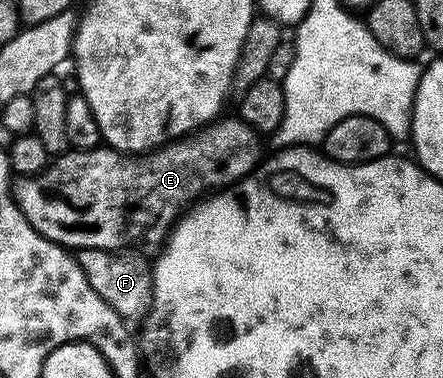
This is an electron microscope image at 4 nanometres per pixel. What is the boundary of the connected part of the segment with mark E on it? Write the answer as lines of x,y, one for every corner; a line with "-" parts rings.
237,116
226,117
219,117
201,130
175,140
147,156
127,156
113,148
71,149
65,154
57,155
41,178
24,178
17,183
18,207
29,220
30,227
49,242
57,242
63,248
118,252
130,248
126,246
133,242
147,242
148,245
157,247
165,243
175,223
203,195
229,187
257,167
260,161
260,140
256,132

